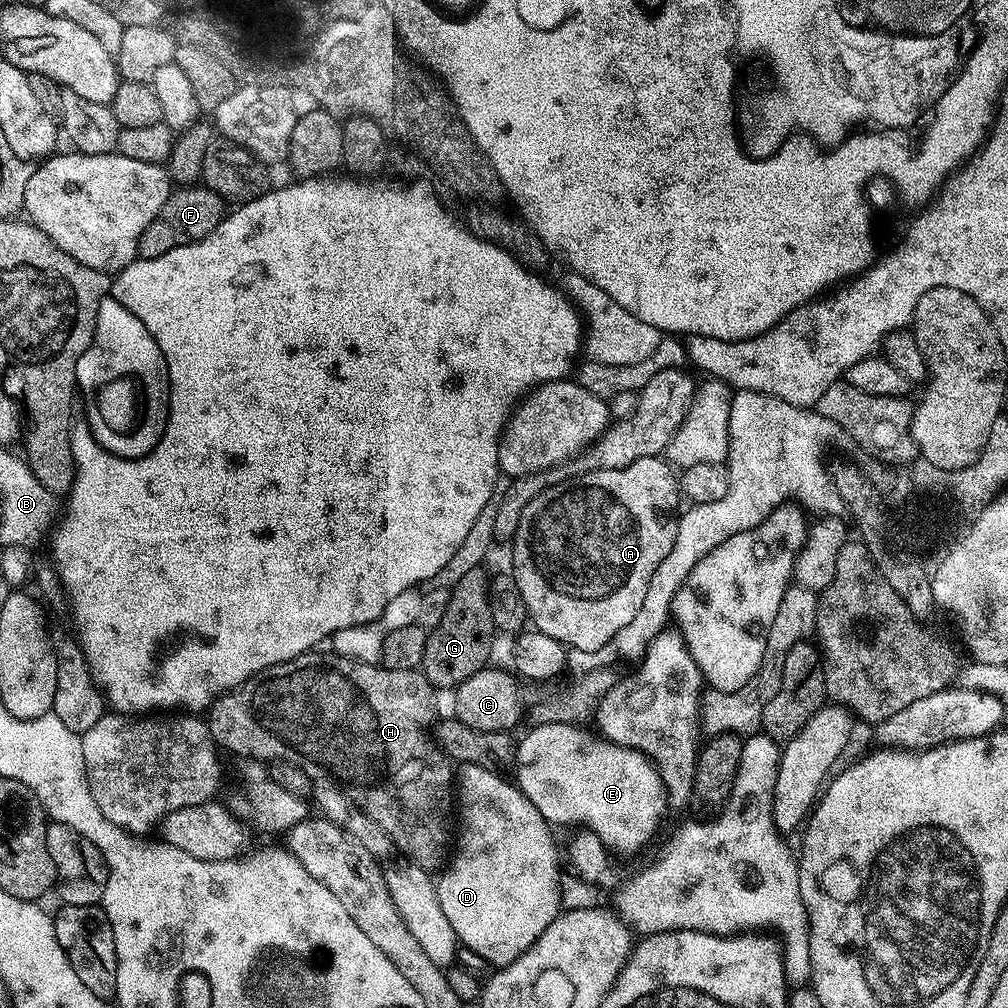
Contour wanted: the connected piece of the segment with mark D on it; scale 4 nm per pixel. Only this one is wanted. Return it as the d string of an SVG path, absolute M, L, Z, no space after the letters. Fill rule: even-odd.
M462 764L455 769L454 772L454 800L458 805L458 816L460 812L460 833L454 836L454 851L451 853L450 859L447 861L446 867L439 873L438 879L435 881L436 893L438 894L438 906L442 906L442 914L446 914L446 918L450 921L450 926L454 926L454 934L457 941L461 945L464 944L476 956L481 956L488 964L493 964L493 969L499 970L513 964L538 937L542 934L542 930L546 930L546 926L550 926L550 922L554 922L554 918L559 916L562 909L560 907L560 878L562 869L560 869L560 860L562 864L562 856L556 853L556 840L552 837L553 829L547 820L542 818L542 814L538 814L538 810L531 802L526 799L516 787L511 779L503 780L497 773L498 771L491 768L483 768L478 765Z

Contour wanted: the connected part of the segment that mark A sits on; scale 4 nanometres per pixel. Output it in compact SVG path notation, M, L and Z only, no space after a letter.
M660 456L638 458L638 462L630 462L630 466L626 466L625 468L615 468L614 470L598 470L596 468L593 472L581 471L579 475L574 477L573 480L564 480L561 484L554 485L553 488L552 485L545 487L544 492L538 494L538 498L534 498L534 502L530 502L530 506L526 506L526 510L522 510L522 522L518 522L518 530L510 541L510 548L512 548L512 571L510 571L510 576L515 581L517 590L521 592L522 602L525 603L525 608L528 611L527 619L535 631L556 639L558 643L564 645L568 650L602 650L602 646L611 644L612 639L618 634L618 630L622 630L622 626L628 625L634 619L634 614L638 614L638 609L642 607L642 602L646 598L646 586L650 586L650 578L654 578L654 570L658 570L658 566L662 563L662 558L666 558L666 554L670 554L670 550L674 546L674 538L676 537L676 522L678 519L678 507L676 508L676 503L681 503L682 493L677 473L674 471L672 465L668 463L667 459Z

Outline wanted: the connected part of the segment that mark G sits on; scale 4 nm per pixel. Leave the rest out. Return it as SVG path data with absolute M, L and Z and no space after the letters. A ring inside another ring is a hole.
M484 566L468 570L458 579L448 593L448 606L442 622L427 633L422 675L433 689L454 690L470 674L478 674L491 660L492 643L498 638L493 609L493 593L490 591L490 578Z

